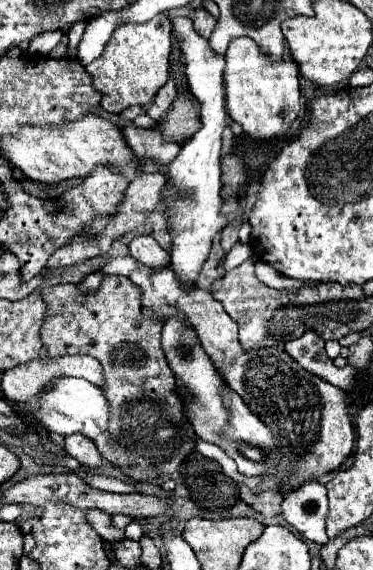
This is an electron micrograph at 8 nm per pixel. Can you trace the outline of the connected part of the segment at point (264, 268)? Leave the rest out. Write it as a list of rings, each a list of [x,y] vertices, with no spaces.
[[[258,261],[258,265],[256,265],[256,275],[258,275],[260,281],[264,281],[266,285],[270,285],[270,287],[274,287],[274,289],[276,289],[276,287],[278,287],[278,289],[282,289],[282,287],[298,289],[298,287],[304,285],[302,281],[296,281],[296,279],[290,279],[290,277],[280,275],[274,267],[270,267],[270,265],[264,263],[264,261]]]

